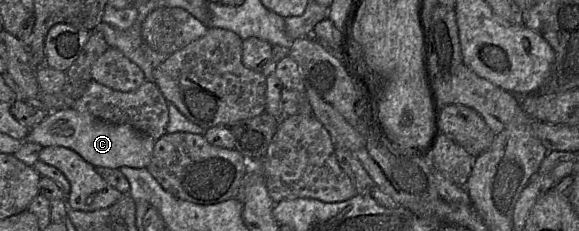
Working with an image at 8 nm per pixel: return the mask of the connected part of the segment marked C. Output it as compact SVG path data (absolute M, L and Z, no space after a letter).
M73 107L49 111L48 116L38 125L30 129L27 141L35 142L43 147L63 146L73 149L94 167L147 168L149 165L155 140L126 124L112 124L96 118L88 112L80 112Z

